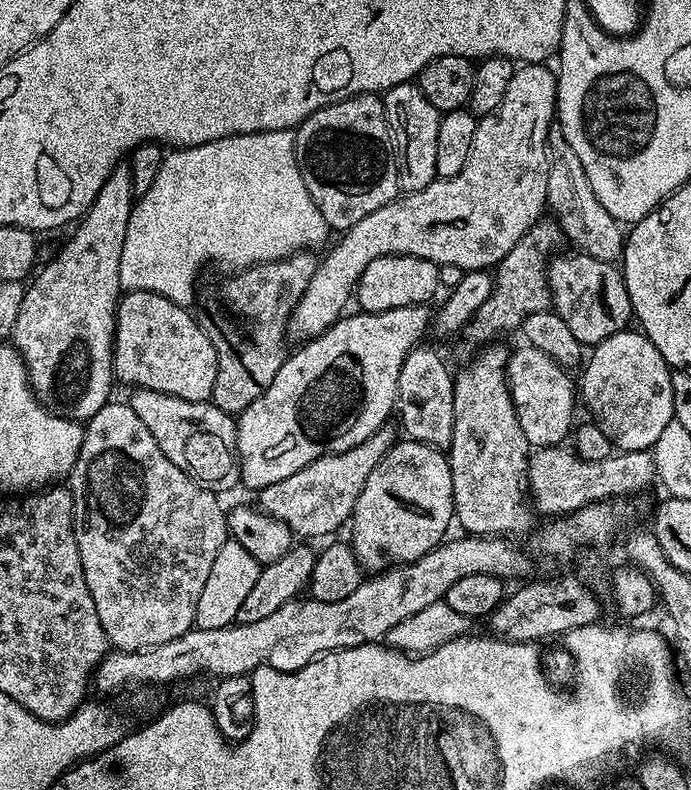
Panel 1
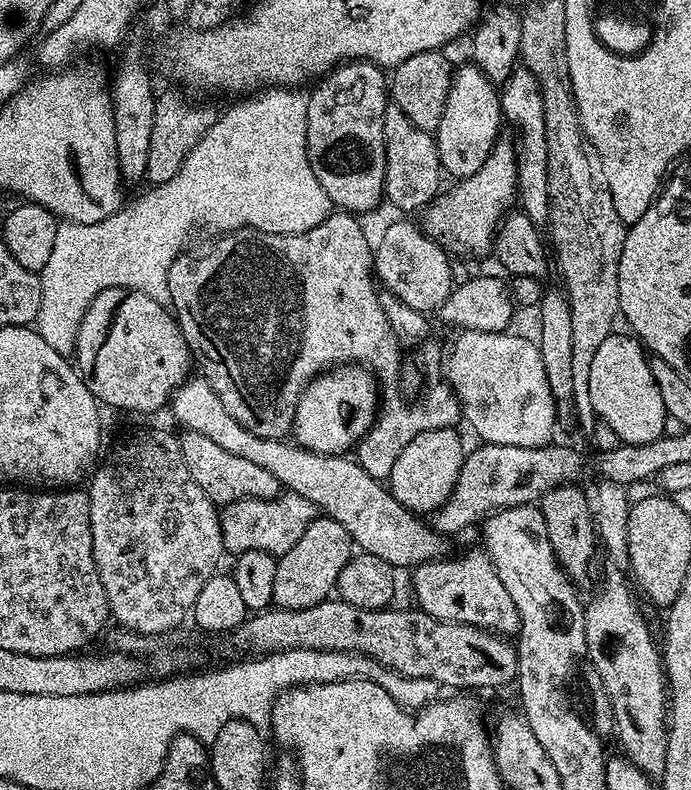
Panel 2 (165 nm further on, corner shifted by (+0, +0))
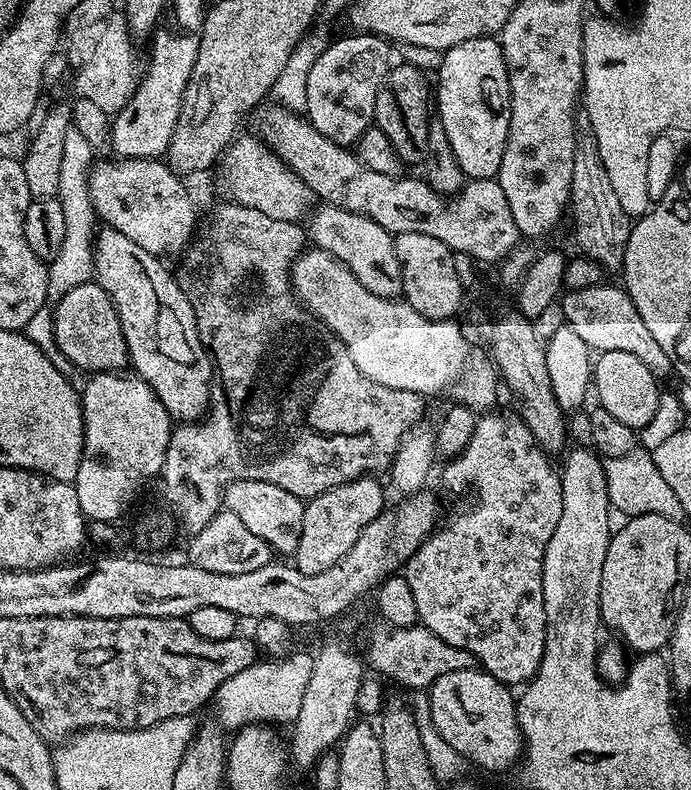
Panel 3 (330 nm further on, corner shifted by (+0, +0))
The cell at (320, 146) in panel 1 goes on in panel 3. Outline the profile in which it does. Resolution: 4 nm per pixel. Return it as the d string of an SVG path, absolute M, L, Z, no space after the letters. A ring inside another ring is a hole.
M352 34L356 36L344 36L325 47L324 52L314 62L310 69L310 78L306 78L306 106L304 112L306 119L312 123L318 134L326 134L330 142L341 146L354 146L362 138L366 129L374 124L374 102L378 98L380 83L387 74L390 61L388 61L389 41L382 36L371 34Z

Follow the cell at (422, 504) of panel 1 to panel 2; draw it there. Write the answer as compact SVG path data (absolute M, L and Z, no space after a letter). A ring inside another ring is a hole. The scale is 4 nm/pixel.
M443 428L418 434L418 438L398 454L386 484L399 504L417 514L432 514L447 502L458 482L466 455L466 447L458 433L456 428Z

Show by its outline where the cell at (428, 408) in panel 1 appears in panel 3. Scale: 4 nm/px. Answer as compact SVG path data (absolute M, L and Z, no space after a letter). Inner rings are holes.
M329 204L318 208L307 221L307 239L315 247L338 257L352 271L354 278L358 278L358 282L362 282L362 286L370 290L370 294L387 300L403 297L402 266L398 266L393 233L382 230L382 226L378 226L378 222L374 222L369 216L354 214L350 210L342 210Z

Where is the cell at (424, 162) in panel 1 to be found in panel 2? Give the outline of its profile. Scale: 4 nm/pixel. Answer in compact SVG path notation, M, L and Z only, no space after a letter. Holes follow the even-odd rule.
M389 106L384 111L384 145L386 146L386 178L384 179L384 194L387 203L401 208L401 213L419 213L436 199L441 191L440 176L442 169L438 150L436 149L436 137L433 133L420 130L406 118L406 114L400 108Z

